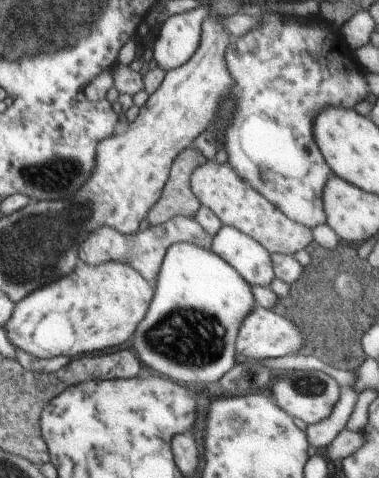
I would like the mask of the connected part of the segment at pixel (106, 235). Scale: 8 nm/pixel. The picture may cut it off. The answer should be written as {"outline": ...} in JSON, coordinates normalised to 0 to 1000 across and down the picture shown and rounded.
{"outline":[[[459,452],[451,460],[398,473],[385,481],[364,481],[354,490],[319,490],[301,477],[264,477],[259,485],[243,485],[211,510],[206,538],[211,546],[232,554],[280,552],[280,548],[311,548],[311,552],[338,552],[354,561],[385,588],[406,590],[422,571],[427,548],[438,536],[443,519],[475,506],[501,506],[554,523],[559,519],[554,490],[538,483],[538,477],[507,454]]]}

